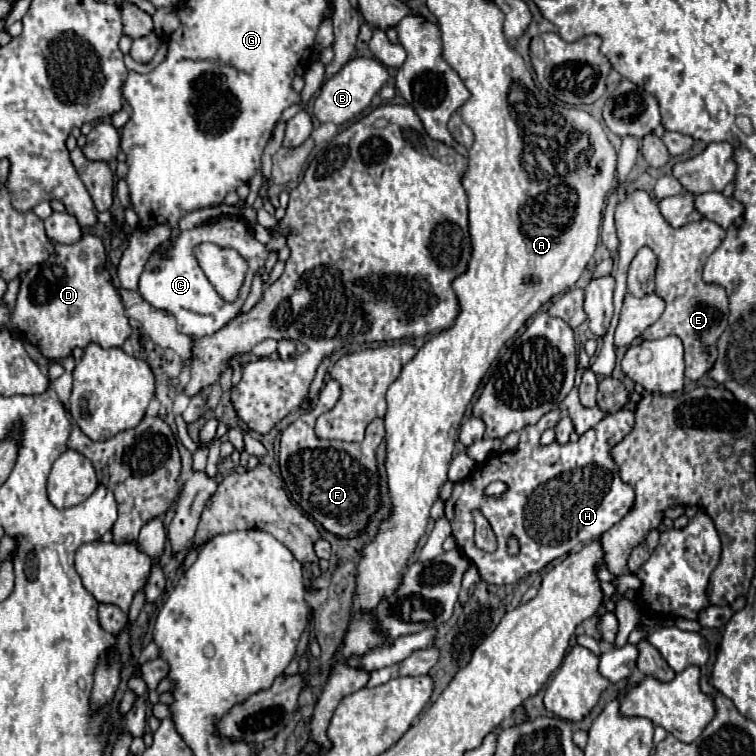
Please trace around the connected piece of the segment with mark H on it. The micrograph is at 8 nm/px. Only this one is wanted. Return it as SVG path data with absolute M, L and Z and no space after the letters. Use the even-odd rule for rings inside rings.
M560 409L550 411L552 415L544 415L536 425L524 427L520 431L520 445L514 451L502 451L486 459L484 463L478 465L474 475L466 481L454 483L450 499L444 503L444 513L446 519L450 521L452 527L452 537L456 539L458 549L478 567L480 579L486 583L494 585L504 585L504 583L516 583L528 573L544 569L550 561L570 553L584 541L592 541L600 537L604 531L608 531L614 523L624 519L634 505L634 487L624 483L618 475L618 465L614 459L610 459L610 451L616 443L620 443L632 429L634 429L634 411L616 411L608 417L604 417L598 425L590 427L582 437L580 443L568 443L568 445L540 445L540 435L546 429L552 429L558 425L558 419L562 417ZM502 481L508 485L508 491L502 497L488 497L484 491L490 483ZM478 509L492 525L496 539L498 539L498 549L496 553L486 553L474 545L474 519L472 511ZM516 537L520 551L516 555L508 553L508 539Z

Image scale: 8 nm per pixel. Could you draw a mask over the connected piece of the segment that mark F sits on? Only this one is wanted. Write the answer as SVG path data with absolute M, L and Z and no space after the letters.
M330 379L322 389L318 403L310 413L300 415L282 431L280 439L280 471L282 479L292 495L292 499L316 521L324 525L326 531L338 537L354 537L364 527L368 517L378 507L378 471L374 443L380 445L384 439L384 421L374 419L366 437L360 443L344 441L322 441L314 435L316 419L330 411L340 399L341 390L334 379Z

